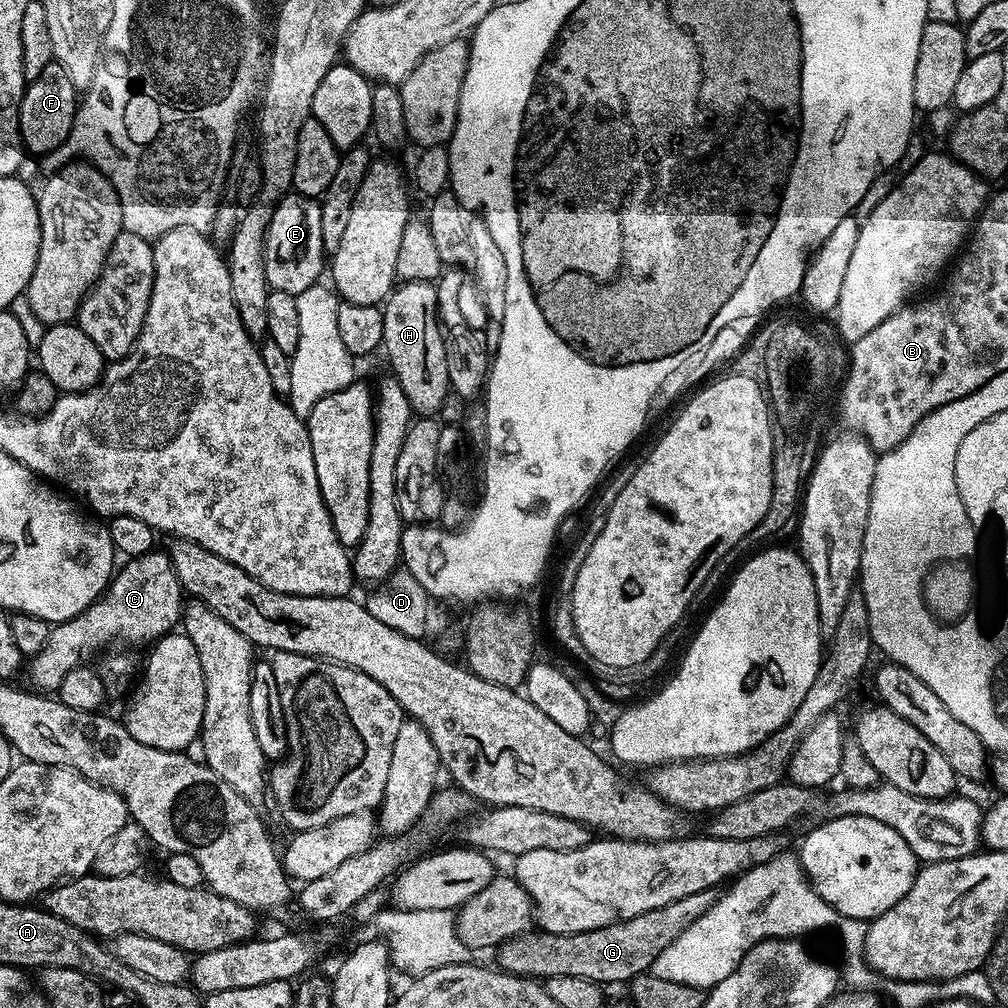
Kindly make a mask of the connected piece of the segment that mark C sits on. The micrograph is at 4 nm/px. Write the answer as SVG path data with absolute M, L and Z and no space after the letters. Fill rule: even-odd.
M153 550L125 559L123 563L99 600L82 614L70 618L65 624L55 625L49 631L46 646L42 646L40 653L30 660L33 689L44 694L55 693L63 676L81 662L87 661L84 659L94 655L99 648L115 640L148 646L160 637L169 635L175 629L172 627L181 623L186 607L186 593L174 574L167 551Z

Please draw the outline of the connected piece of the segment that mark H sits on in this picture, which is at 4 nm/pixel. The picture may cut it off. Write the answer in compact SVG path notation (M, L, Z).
M419 280L409 284L401 283L392 289L391 296L382 305L384 314L384 342L382 352L388 355L391 375L402 386L406 398L410 398L413 413L420 418L432 418L437 415L444 399L450 394L448 375L446 374L446 346L442 342L440 321L436 318L435 283Z

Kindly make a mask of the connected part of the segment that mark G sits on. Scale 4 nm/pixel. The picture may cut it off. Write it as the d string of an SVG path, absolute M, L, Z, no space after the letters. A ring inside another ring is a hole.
M716 888L698 890L698 894L686 894L686 898L678 898L678 902L666 902L666 906L658 906L658 910L638 914L629 920L615 920L610 926L602 926L598 930L586 930L578 934L554 934L543 930L529 930L500 945L499 971L507 972L509 976L539 978L541 981L557 976L558 978L586 978L598 986L627 985L634 977L649 971L654 958L658 958L658 954L662 954L662 950L666 950L666 946L670 946L674 938L678 938L690 926L694 926L694 922L698 922L698 918L702 918L702 914L706 914L706 910L714 906L717 895Z

